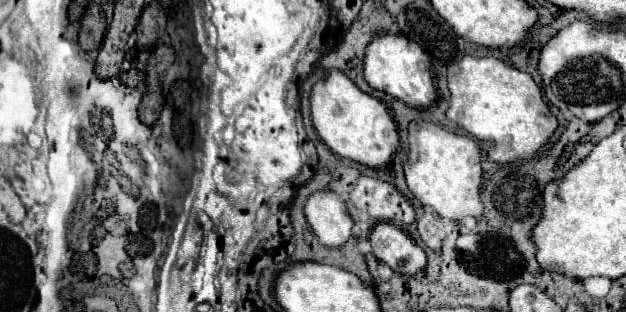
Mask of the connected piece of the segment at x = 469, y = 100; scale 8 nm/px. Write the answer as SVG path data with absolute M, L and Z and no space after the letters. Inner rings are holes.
M464 55L452 63L448 67L448 89L450 107L446 117L488 145L486 153L496 163L532 157L558 127L534 79L492 55Z

